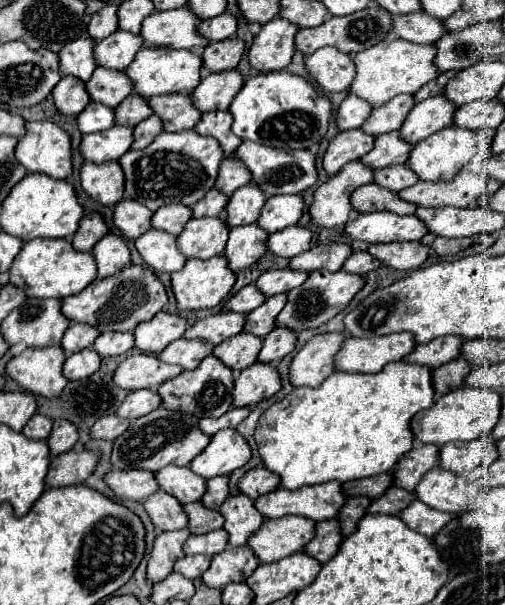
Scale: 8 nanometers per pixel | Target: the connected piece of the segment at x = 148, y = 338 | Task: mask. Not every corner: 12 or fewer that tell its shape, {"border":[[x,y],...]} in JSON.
{"border":[[160,311],[134,329],[134,345],[160,353],[180,339],[186,321]]}

